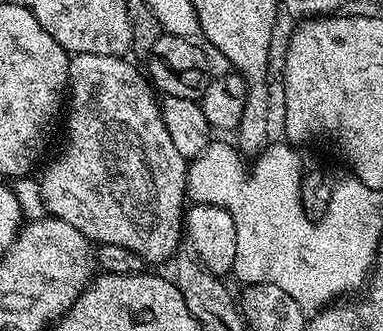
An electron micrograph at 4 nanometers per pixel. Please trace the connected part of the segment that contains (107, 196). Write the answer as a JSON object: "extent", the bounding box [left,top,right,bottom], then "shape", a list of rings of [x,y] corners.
{"extent":[39,54,189,263],"shape":[[[74,54],[68,60],[68,89],[66,98],[66,118],[68,114],[68,139],[64,142],[64,151],[53,160],[45,172],[44,178],[39,179],[42,200],[47,213],[58,220],[66,220],[66,224],[74,224],[82,236],[86,236],[94,244],[118,244],[122,248],[130,248],[145,263],[164,262],[168,257],[181,249],[182,231],[184,230],[184,216],[186,213],[186,199],[188,197],[187,178],[189,163],[174,148],[174,140],[170,140],[170,132],[166,132],[166,124],[160,115],[160,102],[150,85],[149,79],[140,74],[128,63],[124,56],[98,56],[97,54]]]}

